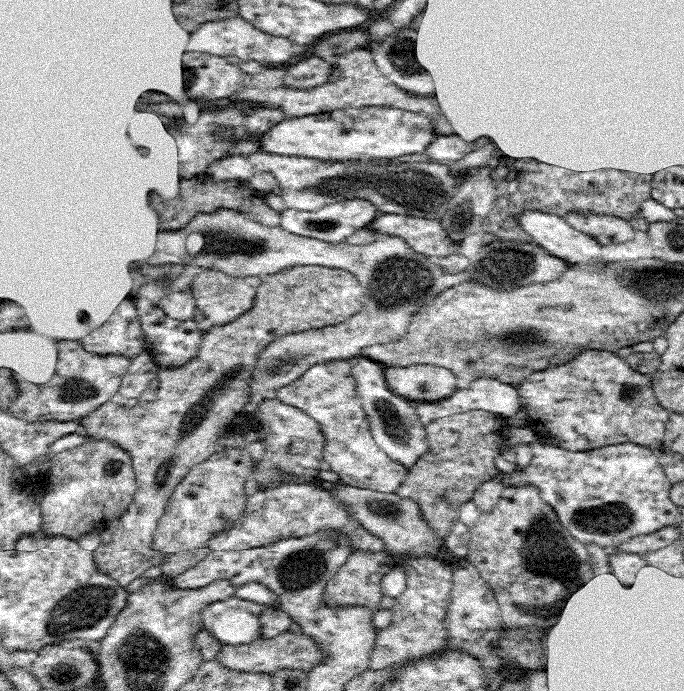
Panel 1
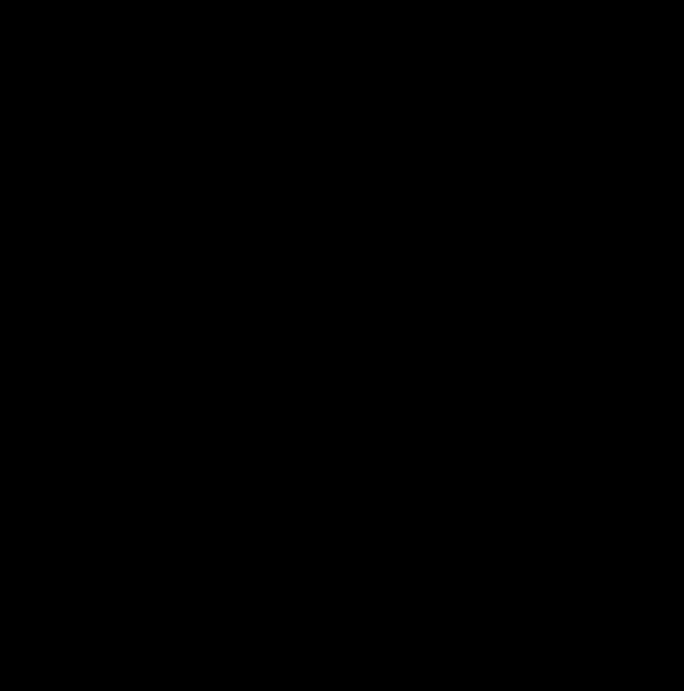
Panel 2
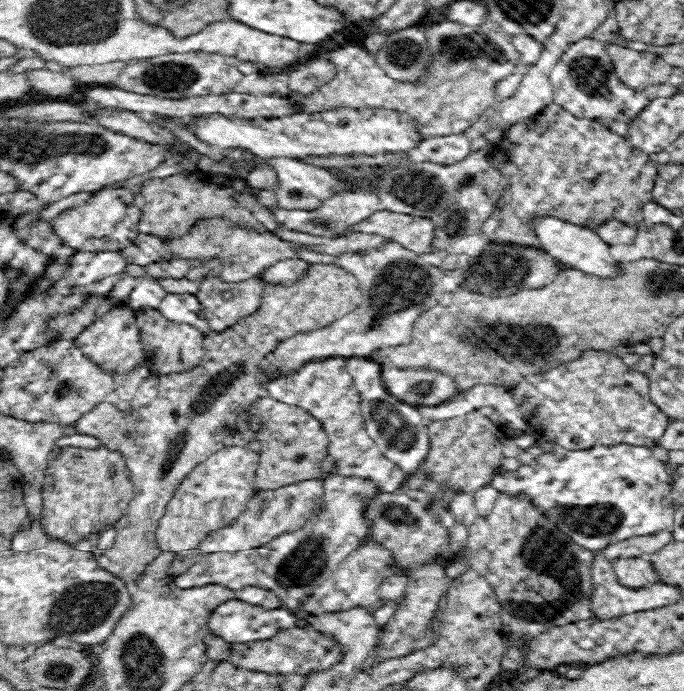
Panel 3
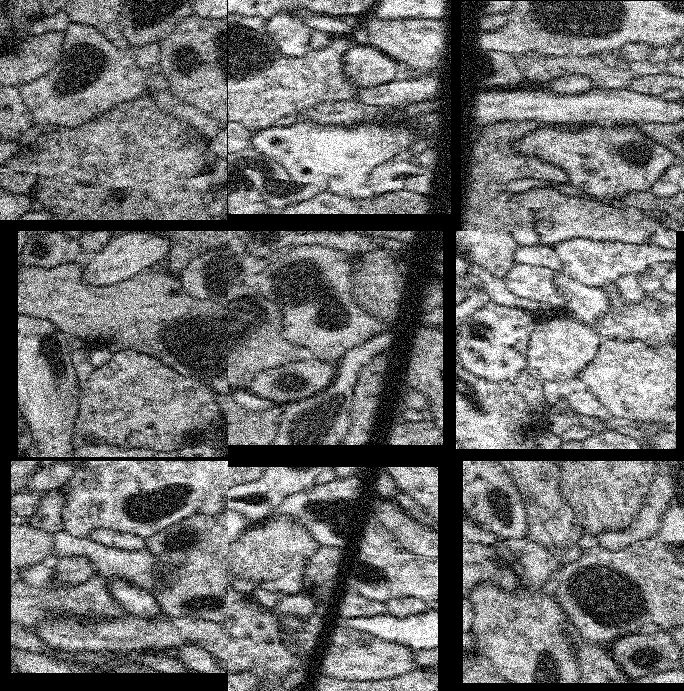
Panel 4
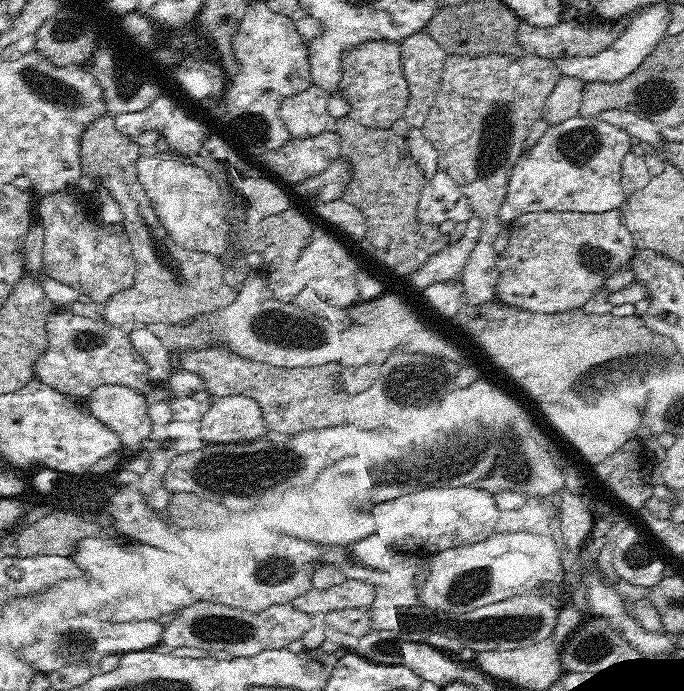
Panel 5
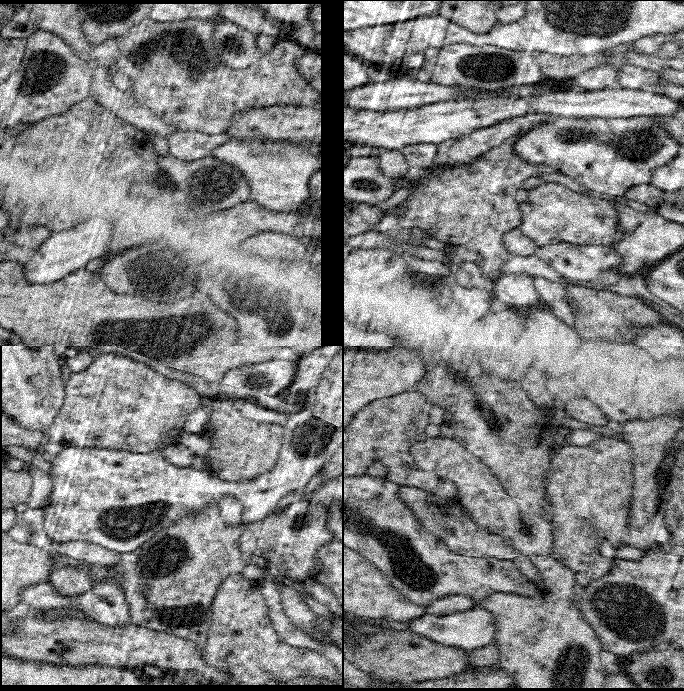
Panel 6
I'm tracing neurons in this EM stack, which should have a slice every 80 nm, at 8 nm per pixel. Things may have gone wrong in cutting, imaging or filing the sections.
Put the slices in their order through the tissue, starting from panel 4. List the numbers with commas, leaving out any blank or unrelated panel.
4, 6, 3, 1, 5

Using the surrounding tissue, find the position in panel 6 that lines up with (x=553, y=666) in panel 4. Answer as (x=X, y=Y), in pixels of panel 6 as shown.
(x=574, y=681)

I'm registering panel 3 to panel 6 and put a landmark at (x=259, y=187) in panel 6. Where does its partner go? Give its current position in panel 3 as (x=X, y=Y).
(x=375, y=193)

